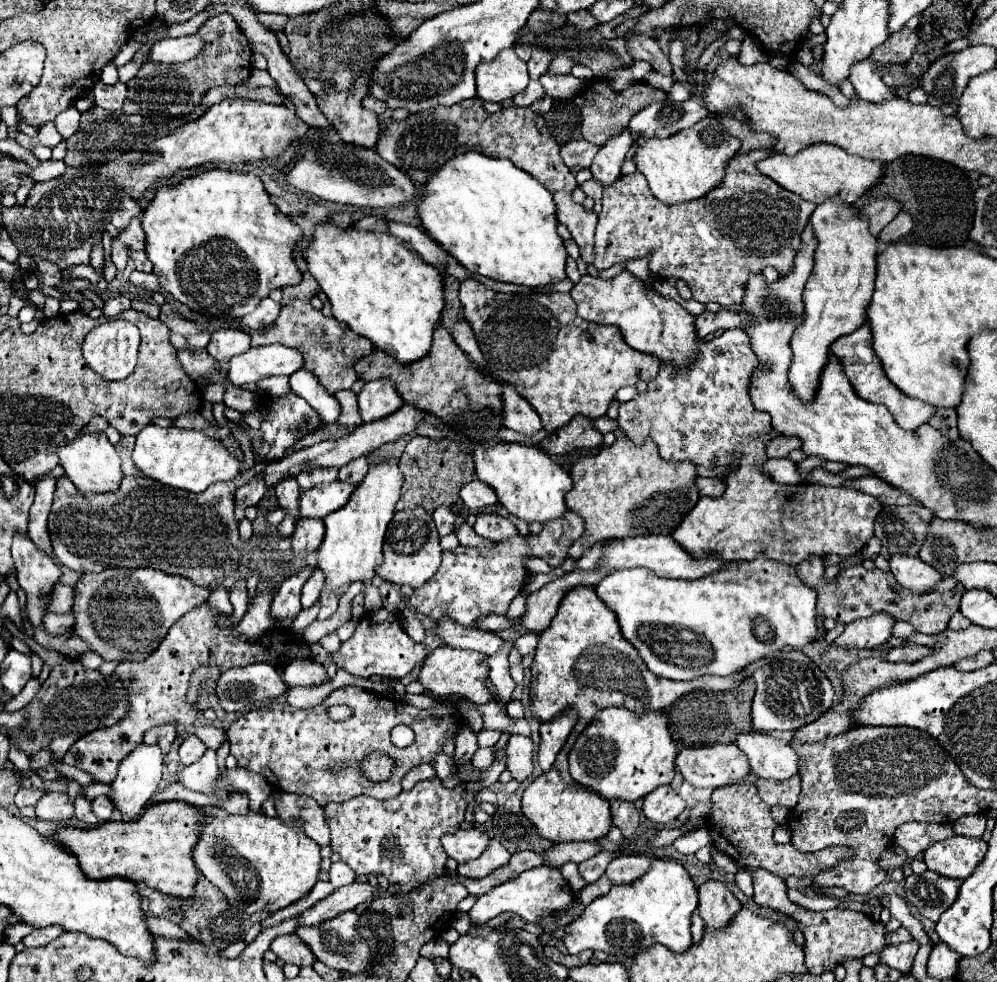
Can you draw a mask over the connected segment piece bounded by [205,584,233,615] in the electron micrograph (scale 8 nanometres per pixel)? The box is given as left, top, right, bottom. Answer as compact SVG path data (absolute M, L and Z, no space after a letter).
M217 584L212 590L205 605L216 608L219 612L228 615L233 613L233 606L229 600L228 591L221 584Z

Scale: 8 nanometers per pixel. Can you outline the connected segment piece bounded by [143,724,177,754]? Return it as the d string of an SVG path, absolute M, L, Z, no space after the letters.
M161 724L161 726L151 728L149 732L145 732L143 742L147 742L147 744L159 744L163 754L167 754L171 742L175 740L175 736L177 736L177 730L171 724Z

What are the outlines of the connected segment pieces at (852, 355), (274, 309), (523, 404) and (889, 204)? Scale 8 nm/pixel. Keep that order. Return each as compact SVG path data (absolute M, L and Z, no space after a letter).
M863 324L861 328L857 328L851 334L841 336L839 340L835 340L835 344L831 346L831 352L835 352L835 356L841 360L843 370L845 370L851 386L855 388L857 396L861 396L861 398L865 398L867 402L873 402L873 404L883 404L893 414L895 422L901 428L915 430L921 424L929 422L929 418L935 414L935 408L931 404L925 404L917 398L905 396L895 384L891 384L891 380L887 380L887 376L881 368L881 362L879 362L879 358L875 356L873 348L871 348L871 330L869 330L867 324Z
M265 298L265 300L261 300L261 304L251 314L241 318L241 328L247 332L263 330L265 326L269 326L277 320L279 312L281 312L281 304L273 302L271 298Z
M499 380L499 384L501 384L501 390L503 390L501 392L503 426L517 430L517 432L523 432L527 436L539 432L543 426L541 426L541 418L535 412L535 408L529 406L527 400L523 396L519 396L519 392L511 384L507 384L503 380Z
M879 198L879 200L871 202L869 206L865 206L861 210L861 214L869 218L871 234L879 236L879 232L899 214L899 210L901 210L901 202L897 202L893 198Z

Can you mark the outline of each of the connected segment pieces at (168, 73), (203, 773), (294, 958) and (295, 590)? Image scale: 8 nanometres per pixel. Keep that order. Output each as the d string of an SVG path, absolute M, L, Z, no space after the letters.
M217 14L209 18L197 34L205 40L205 48L193 60L183 64L147 62L141 66L137 76L127 82L127 98L123 104L125 114L147 114L149 118L157 114L191 114L201 104L201 98L209 88L225 84L233 86L251 74L249 60L253 52L233 16Z
M207 748L205 756L201 756L201 760L197 760L191 766L185 766L181 772L177 772L177 782L189 790L203 792L213 798L227 798L227 794L213 790L213 782L217 780L217 776L219 776L217 752Z
M295 934L289 936L279 936L273 940L271 950L289 964L297 964L297 966L311 966L315 962L313 952L309 950L309 946L305 942L301 942Z
M307 566L307 568L299 570L297 576L287 578L279 586L279 590L277 590L277 594L275 594L273 602L271 602L271 610L269 610L269 616L273 620L287 622L287 620L293 620L301 612L301 602L299 602L301 588L303 588L303 584L307 582L307 578L311 574L313 574L313 568Z

